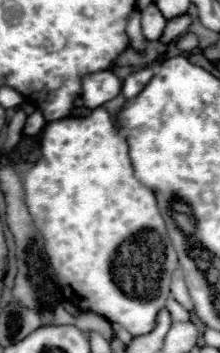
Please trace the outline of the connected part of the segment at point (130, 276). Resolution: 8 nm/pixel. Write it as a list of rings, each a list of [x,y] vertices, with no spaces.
[[[98,107],[88,117],[66,117],[66,119],[48,123],[48,127],[44,129],[44,135],[42,135],[42,159],[26,173],[24,181],[26,181],[26,205],[30,209],[30,215],[34,217],[34,225],[38,225],[38,231],[44,235],[46,253],[50,257],[52,269],[58,273],[58,281],[60,281],[60,287],[62,287],[64,295],[76,307],[80,307],[82,311],[98,313],[98,315],[106,317],[108,321],[122,325],[126,331],[134,333],[136,337],[150,333],[154,329],[154,325],[156,325],[158,311],[164,307],[164,303],[166,303],[166,299],[170,295],[170,277],[172,277],[172,271],[178,267],[178,257],[176,257],[172,241],[170,241],[170,237],[166,233],[164,219],[162,219],[162,215],[160,215],[160,211],[156,207],[156,197],[148,187],[144,187],[134,177],[132,165],[130,165],[130,157],[128,157],[126,139],[120,133],[120,129],[116,127],[116,123],[110,117],[110,113],[104,111],[104,107]]]

